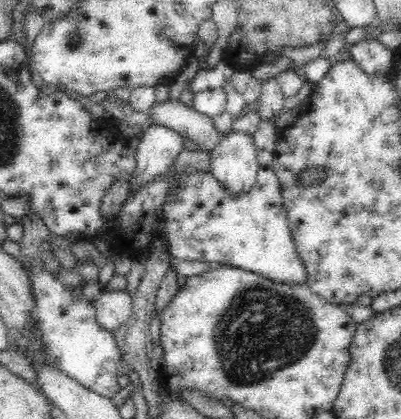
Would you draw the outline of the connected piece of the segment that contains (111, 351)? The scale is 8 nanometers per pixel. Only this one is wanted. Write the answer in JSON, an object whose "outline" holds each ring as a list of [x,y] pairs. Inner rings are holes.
{"outline":[[[38,260],[34,263],[33,273],[28,273],[28,278],[32,281],[36,297],[31,328],[41,332],[46,357],[56,361],[60,370],[76,379],[83,387],[102,396],[114,397],[119,392],[116,381],[119,378],[117,364],[122,362],[121,351],[113,334],[96,323],[92,301],[75,300],[71,296],[70,285],[60,283],[50,273],[42,271]]]}

